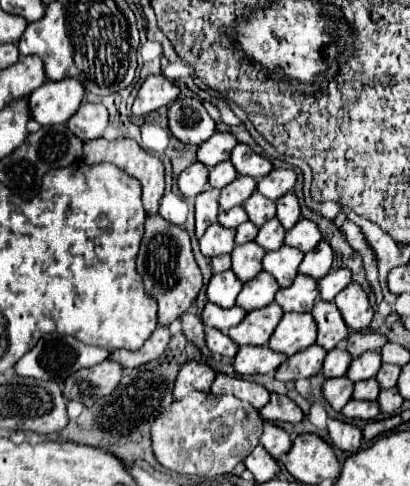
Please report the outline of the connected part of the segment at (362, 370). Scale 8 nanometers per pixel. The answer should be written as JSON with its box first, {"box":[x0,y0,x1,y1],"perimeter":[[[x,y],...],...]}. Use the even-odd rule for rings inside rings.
{"box":[347,351,381,381],"perimeter":[[[373,351],[373,353],[363,353],[361,357],[355,357],[349,365],[349,371],[347,371],[347,377],[351,381],[363,381],[363,379],[371,379],[377,375],[381,367],[381,355],[379,351]]]}

